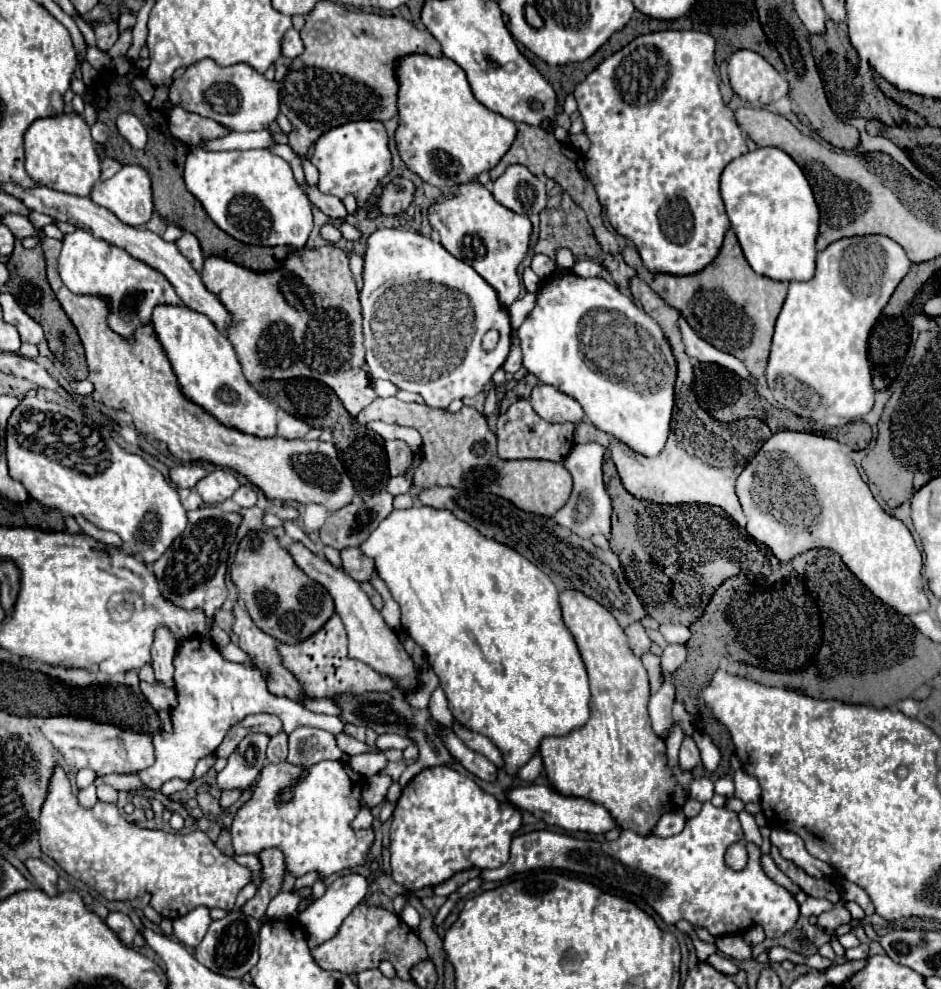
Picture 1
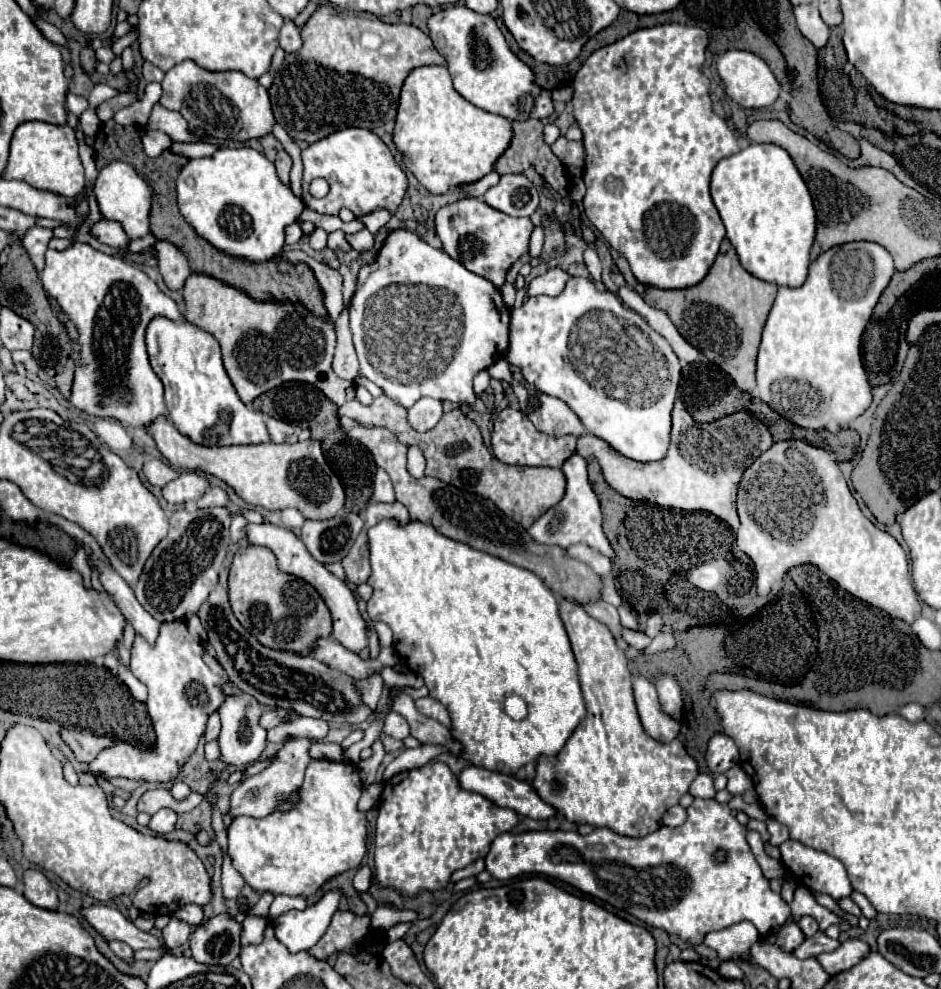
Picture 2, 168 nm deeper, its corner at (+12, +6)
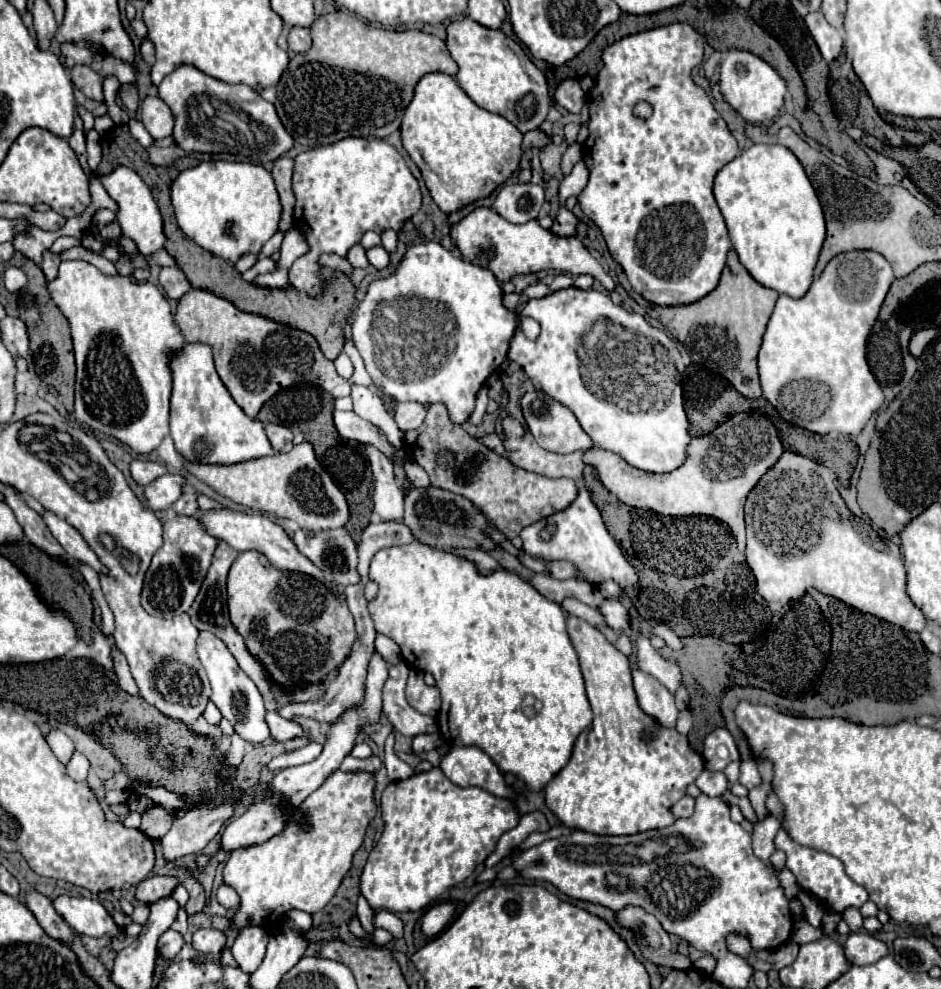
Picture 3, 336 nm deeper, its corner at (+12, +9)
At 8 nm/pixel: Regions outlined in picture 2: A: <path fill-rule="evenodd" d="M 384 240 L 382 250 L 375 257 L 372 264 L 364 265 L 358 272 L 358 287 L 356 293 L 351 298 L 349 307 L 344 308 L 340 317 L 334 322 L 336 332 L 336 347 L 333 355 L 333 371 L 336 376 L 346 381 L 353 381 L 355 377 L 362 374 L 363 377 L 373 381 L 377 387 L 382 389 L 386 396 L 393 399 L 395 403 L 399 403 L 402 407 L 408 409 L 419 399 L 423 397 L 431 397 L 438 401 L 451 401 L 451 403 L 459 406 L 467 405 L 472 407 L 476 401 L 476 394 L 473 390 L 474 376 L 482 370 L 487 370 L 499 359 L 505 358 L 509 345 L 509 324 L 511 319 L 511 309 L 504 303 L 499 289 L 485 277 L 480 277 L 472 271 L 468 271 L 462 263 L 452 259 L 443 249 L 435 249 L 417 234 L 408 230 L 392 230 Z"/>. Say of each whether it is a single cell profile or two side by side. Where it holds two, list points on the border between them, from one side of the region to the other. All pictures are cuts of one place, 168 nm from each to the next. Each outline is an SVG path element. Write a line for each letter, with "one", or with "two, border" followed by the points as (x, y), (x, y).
A: two, border (348, 307), (348, 327), (357, 357), (359, 373)

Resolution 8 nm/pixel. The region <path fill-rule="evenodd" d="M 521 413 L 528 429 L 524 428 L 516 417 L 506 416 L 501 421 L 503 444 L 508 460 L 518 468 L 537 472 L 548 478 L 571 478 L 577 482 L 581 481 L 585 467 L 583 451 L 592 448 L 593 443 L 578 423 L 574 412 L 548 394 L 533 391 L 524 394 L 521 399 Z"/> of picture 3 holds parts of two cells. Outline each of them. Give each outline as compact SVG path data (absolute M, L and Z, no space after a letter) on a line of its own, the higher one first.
M533 391L524 394L521 399L521 413L524 415L530 433L545 450L568 454L574 451L586 451L593 446L592 439L584 432L574 412L544 392Z
M506 416L501 421L502 430L504 432L504 449L506 449L506 457L508 460L524 470L530 470L548 476L548 478L571 478L574 481L583 479L583 471L585 462L583 462L583 451L574 451L568 454L558 454L541 448L536 442L534 435L530 433L530 429L524 428L516 417Z

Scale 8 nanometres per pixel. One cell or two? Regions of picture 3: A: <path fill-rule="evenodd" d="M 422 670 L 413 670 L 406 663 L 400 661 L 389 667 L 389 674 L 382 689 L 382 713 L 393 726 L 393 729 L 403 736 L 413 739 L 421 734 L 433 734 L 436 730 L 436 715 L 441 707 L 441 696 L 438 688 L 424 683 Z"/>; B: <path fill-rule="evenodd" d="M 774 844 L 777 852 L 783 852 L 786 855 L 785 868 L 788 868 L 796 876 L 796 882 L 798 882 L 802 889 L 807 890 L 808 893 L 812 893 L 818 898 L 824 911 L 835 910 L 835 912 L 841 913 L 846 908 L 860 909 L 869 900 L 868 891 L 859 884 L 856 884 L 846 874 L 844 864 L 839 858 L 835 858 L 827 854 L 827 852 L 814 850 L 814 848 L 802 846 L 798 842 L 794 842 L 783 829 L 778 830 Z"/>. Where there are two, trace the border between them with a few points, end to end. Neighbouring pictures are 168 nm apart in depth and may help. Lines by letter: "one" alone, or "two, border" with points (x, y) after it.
A: two, border (411, 669), (408, 672), (404, 690), (406, 700), (421, 713), (435, 717)
B: one

